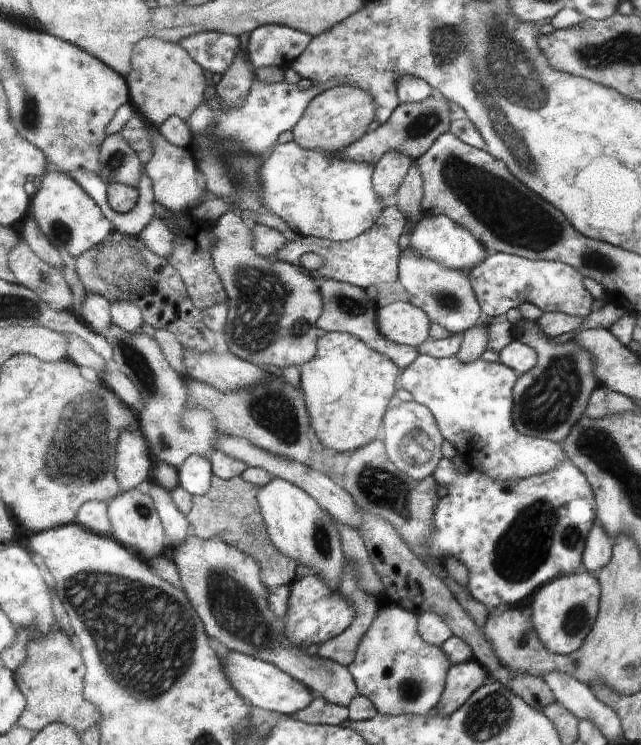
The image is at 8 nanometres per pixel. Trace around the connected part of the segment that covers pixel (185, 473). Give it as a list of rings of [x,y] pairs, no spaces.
[[[192,455],[179,471],[179,486],[192,496],[202,496],[211,489],[213,470],[210,456]]]

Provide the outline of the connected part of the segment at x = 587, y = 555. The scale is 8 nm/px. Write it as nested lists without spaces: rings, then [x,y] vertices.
[[[595,523],[587,538],[586,548],[583,550],[584,570],[596,573],[611,557],[614,539],[607,536],[607,532]]]

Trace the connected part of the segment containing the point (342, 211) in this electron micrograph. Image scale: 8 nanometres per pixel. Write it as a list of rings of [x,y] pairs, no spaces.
[[[290,141],[277,144],[272,154],[265,156],[261,177],[264,202],[272,214],[278,214],[290,228],[302,237],[318,237],[329,241],[351,241],[370,230],[383,217],[387,202],[376,194],[374,187],[375,167],[364,161],[339,157],[336,151],[308,150]]]

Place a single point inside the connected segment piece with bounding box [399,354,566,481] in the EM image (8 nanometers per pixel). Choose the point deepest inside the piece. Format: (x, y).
(472, 401)

